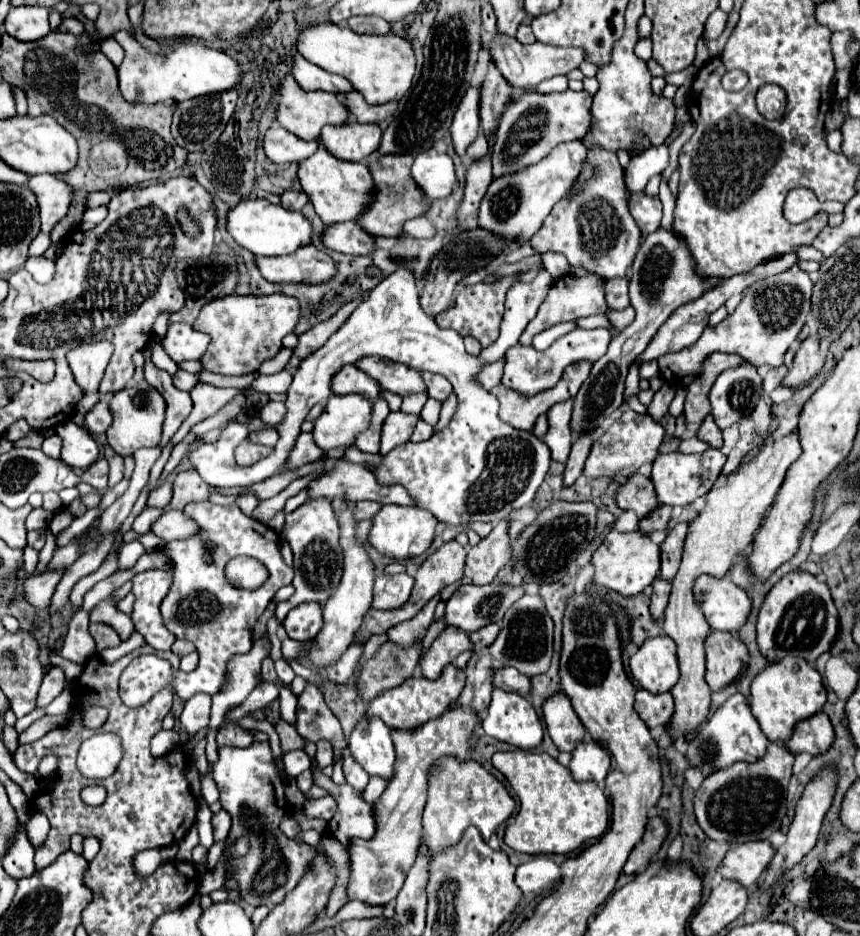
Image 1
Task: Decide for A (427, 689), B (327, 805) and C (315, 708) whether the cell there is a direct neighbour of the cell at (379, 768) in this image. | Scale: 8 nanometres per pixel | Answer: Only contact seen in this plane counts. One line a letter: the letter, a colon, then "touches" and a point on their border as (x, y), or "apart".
A: touches (380, 719)
B: apart
C: touches (346, 745)

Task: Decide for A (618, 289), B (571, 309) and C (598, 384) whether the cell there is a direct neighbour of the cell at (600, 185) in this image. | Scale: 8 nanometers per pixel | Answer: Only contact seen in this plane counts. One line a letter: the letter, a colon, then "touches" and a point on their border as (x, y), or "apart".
A: touches (616, 276)
B: touches (597, 274)
C: touches (635, 254)

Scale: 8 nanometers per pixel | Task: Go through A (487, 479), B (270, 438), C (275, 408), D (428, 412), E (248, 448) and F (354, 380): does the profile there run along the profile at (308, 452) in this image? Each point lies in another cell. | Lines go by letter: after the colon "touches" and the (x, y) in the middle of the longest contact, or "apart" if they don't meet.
A: touches (289, 453)
B: apart
C: apart
D: apart
E: apart
F: apart

